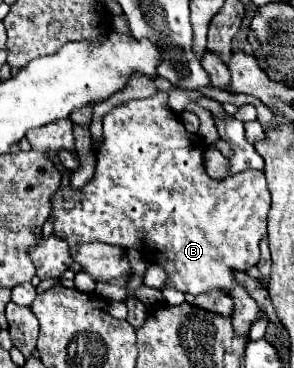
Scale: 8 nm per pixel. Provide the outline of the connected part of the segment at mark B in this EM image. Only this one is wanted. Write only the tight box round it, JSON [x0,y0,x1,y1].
[51,92,269,334]

